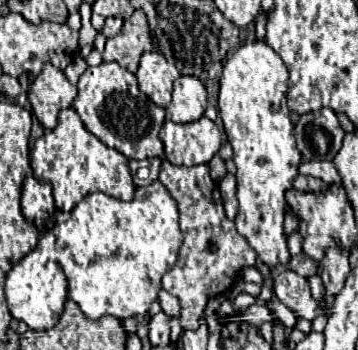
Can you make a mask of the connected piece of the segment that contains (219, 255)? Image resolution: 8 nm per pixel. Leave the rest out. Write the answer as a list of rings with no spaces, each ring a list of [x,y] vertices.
[[[164,159],[160,181],[178,203],[180,229],[184,233],[184,243],[178,253],[178,261],[162,277],[162,289],[180,299],[182,327],[196,329],[208,299],[224,295],[224,291],[230,289],[230,285],[246,267],[256,265],[258,257],[256,251],[248,245],[248,241],[236,231],[234,221],[228,221],[224,217],[222,197],[218,185],[212,181],[208,173],[208,165],[178,167]]]

